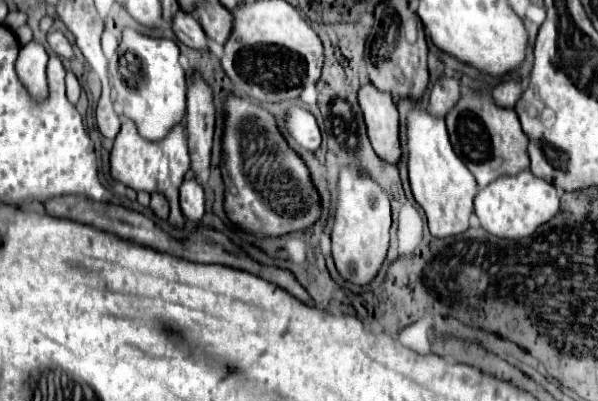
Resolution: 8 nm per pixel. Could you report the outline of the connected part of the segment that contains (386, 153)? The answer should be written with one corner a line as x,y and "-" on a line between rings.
368,77
358,91
358,103
366,119
368,137
374,151
388,159
388,163
398,163
400,143
398,143
398,111
390,93
376,89

